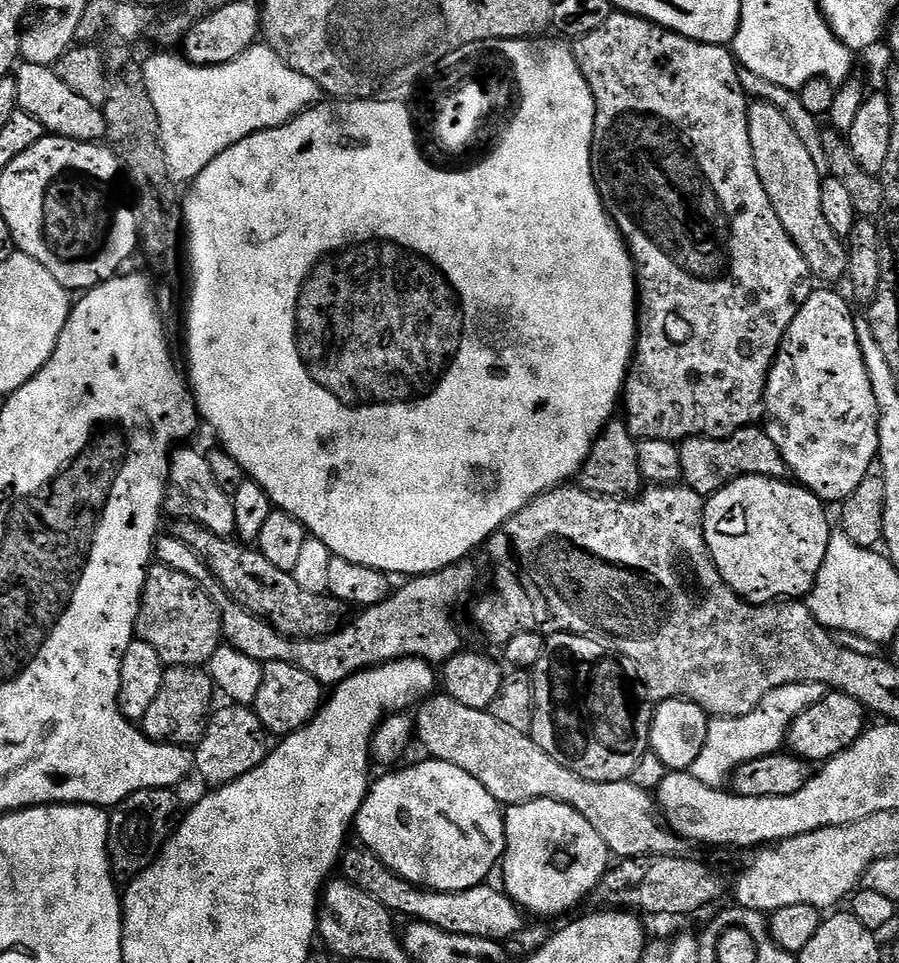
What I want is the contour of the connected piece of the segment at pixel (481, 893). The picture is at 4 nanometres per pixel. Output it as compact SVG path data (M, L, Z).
M363 846L345 847L342 857L343 879L357 884L370 898L378 898L382 906L386 906L397 917L408 916L412 920L421 920L430 926L438 926L438 930L446 930L450 934L470 934L470 938L490 938L508 942L524 928L526 913L507 892L499 887L491 888L485 882L470 890L457 892L431 892L428 888L419 888L417 884L406 882L398 874L394 874L382 862L380 853L372 852Z

